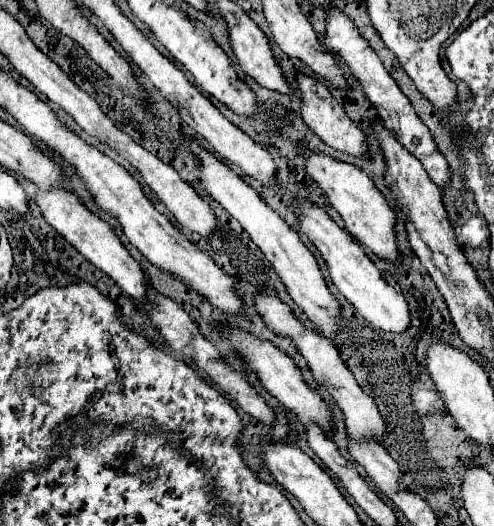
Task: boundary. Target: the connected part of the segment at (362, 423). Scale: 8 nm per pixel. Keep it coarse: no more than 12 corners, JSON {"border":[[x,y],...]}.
{"border":[[255,294],[265,326],[289,338],[345,416],[347,432],[381,440],[385,422],[335,344],[277,296]]}

